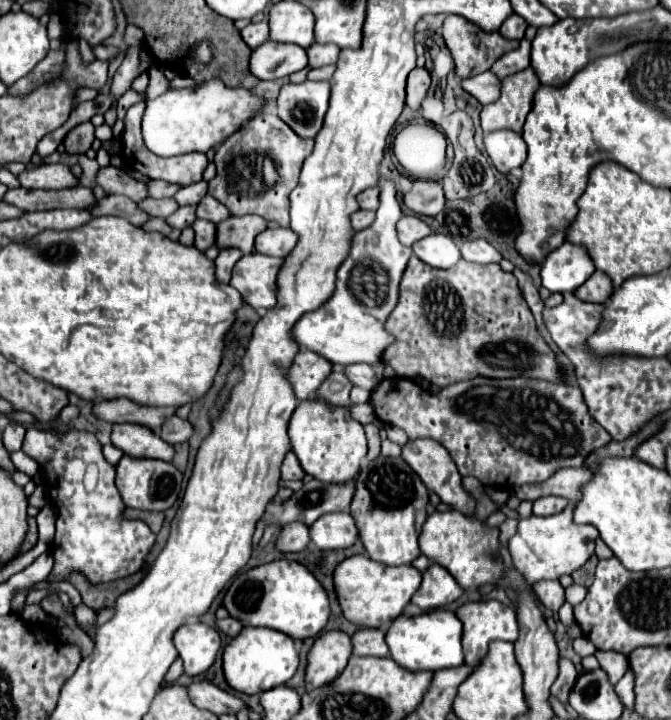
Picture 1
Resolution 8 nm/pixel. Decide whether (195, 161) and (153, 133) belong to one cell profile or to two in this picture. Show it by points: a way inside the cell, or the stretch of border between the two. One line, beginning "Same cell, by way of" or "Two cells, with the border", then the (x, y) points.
Two cells, with the border (145, 102), (145, 112), (141, 121), (141, 133), (146, 148), (150, 152), (161, 157), (179, 156), (189, 154), (190, 152), (206, 153)

